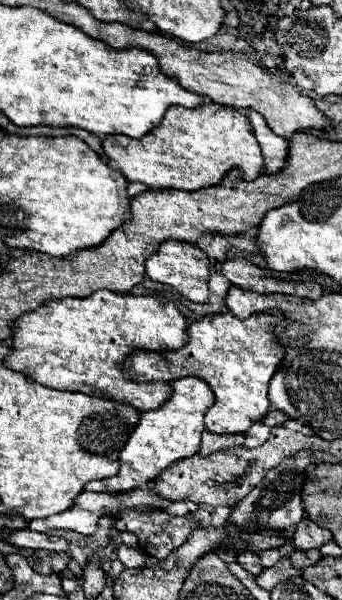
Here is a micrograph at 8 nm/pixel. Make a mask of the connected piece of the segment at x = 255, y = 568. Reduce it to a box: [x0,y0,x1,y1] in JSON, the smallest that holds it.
[236,550,262,576]

